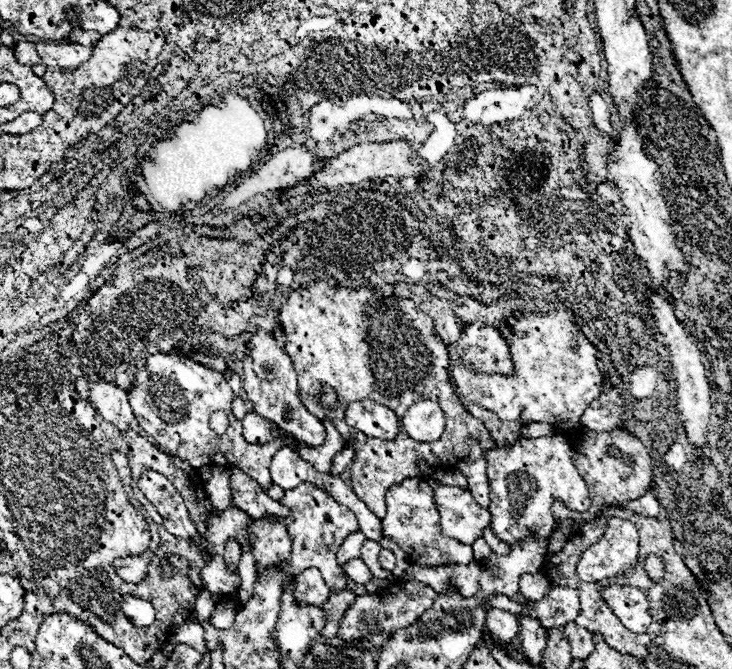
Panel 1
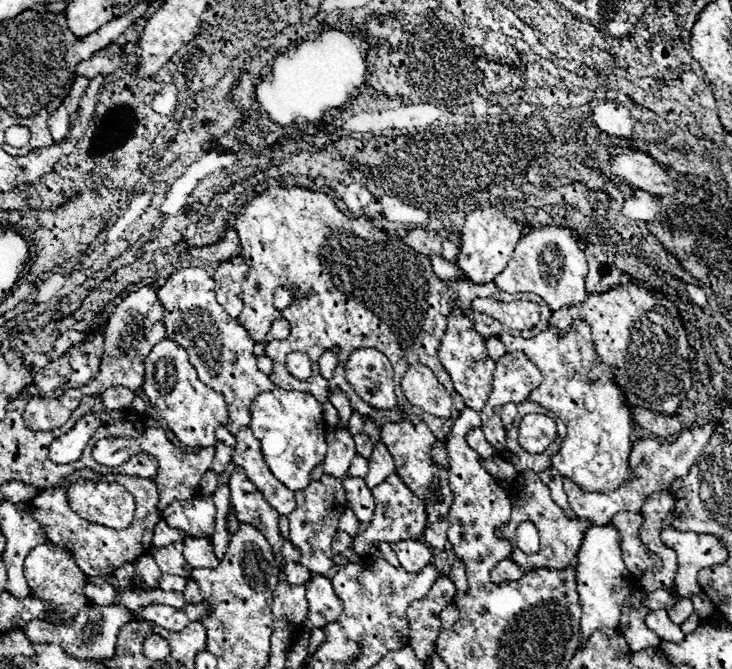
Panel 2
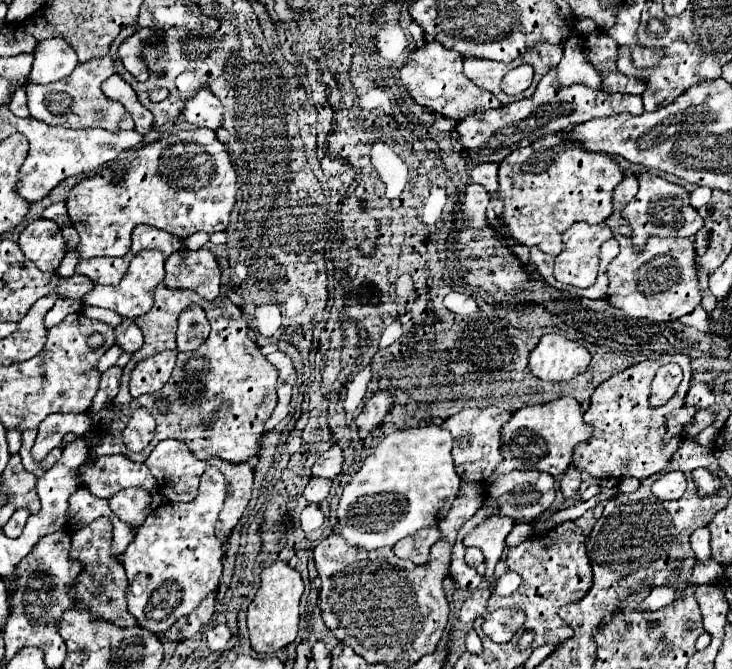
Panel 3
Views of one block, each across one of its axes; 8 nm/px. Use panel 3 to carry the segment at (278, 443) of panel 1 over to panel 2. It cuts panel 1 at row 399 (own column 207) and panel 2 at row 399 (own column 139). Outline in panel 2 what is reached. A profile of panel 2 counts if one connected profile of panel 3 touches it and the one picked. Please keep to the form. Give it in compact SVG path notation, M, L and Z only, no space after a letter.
M162 340L144 358L144 368L146 374L142 392L154 406L154 410L166 420L168 428L176 434L176 438L186 446L214 446L216 428L220 424L228 424L228 404L220 392L204 386L198 380L194 366L190 366L188 352L172 340Z

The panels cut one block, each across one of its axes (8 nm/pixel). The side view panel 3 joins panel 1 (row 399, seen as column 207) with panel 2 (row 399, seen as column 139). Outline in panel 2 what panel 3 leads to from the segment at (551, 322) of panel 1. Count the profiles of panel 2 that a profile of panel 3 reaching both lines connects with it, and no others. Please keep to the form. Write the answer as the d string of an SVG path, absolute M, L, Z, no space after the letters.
M576 322L574 330L564 338L556 336L556 328L548 328L534 338L524 339L506 333L498 339L506 346L506 352L524 352L538 366L544 380L528 400L552 410L568 428L568 438L552 458L552 466L564 478L574 480L584 492L612 492L624 484L632 450L632 422L620 386L612 384L614 376L600 358L596 358L590 328L584 322Z

